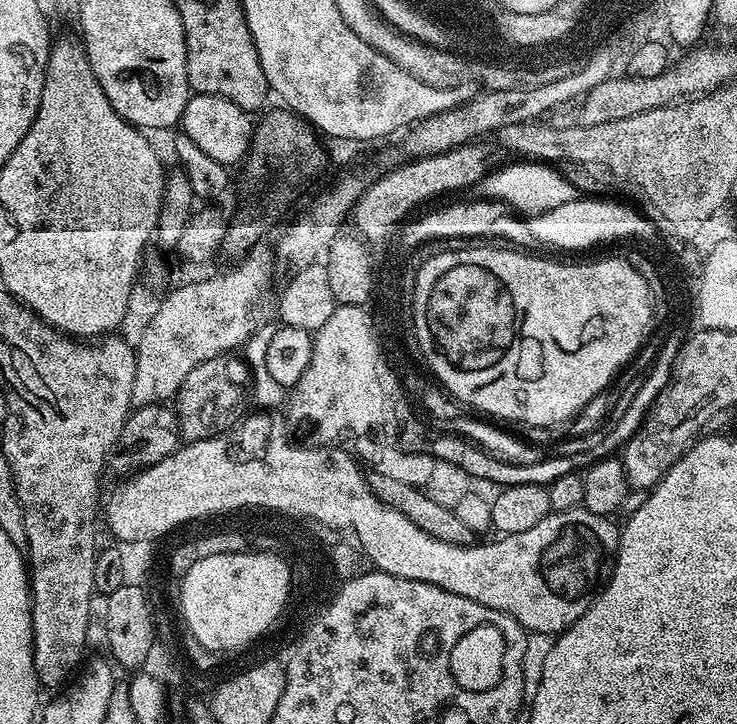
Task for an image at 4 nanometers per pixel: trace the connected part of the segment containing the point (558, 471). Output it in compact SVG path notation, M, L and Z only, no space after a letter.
M638 391L638 394L635 394L632 398L629 408L621 416L624 419L624 424L613 423L604 432L608 440L604 440L604 444L600 444L600 448L589 447L585 452L572 452L569 456L548 456L545 460L533 459L531 462L513 462L473 444L471 440L465 437L455 434L436 434L440 436L432 436L429 439L429 448L426 452L433 455L435 459L442 459L445 462L453 463L454 466L461 467L466 474L472 474L475 478L489 479L492 483L503 486L509 484L543 484L547 486L558 478L562 478L562 474L587 469L589 464L604 459L600 452L603 452L606 458L611 457L613 454L610 453L608 448L614 452L623 449L624 445L628 443L628 439L640 429L644 415L648 413L648 407L653 402L652 392Z

